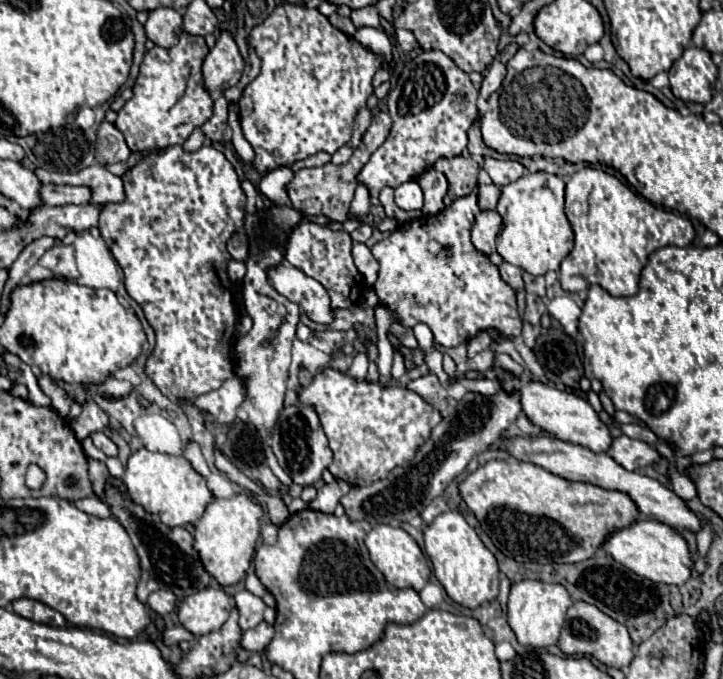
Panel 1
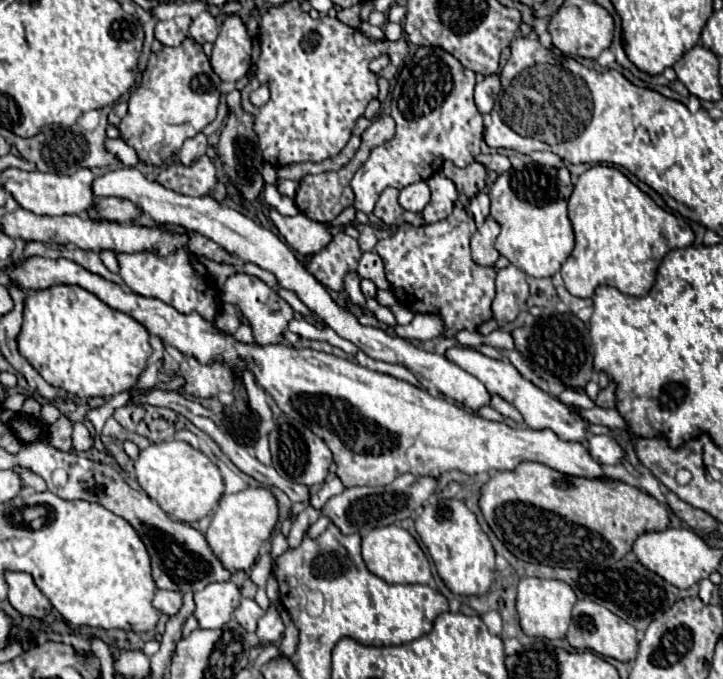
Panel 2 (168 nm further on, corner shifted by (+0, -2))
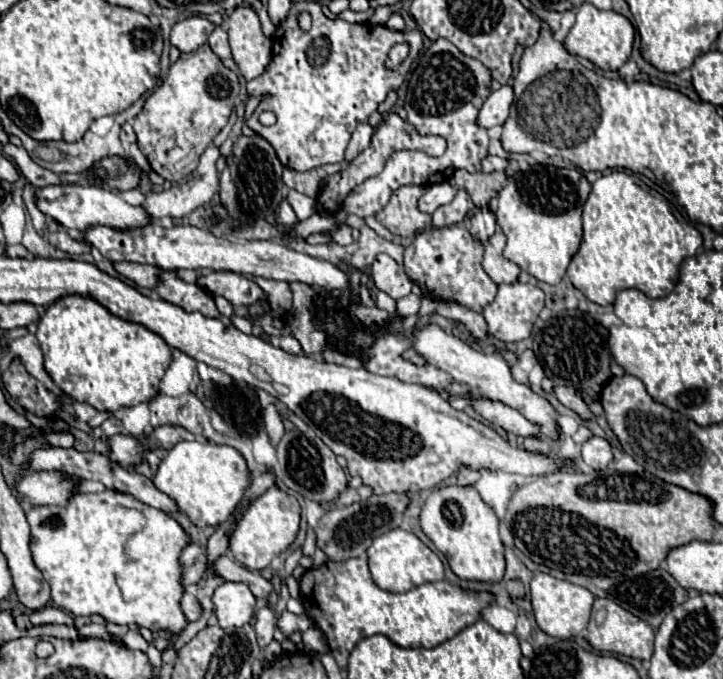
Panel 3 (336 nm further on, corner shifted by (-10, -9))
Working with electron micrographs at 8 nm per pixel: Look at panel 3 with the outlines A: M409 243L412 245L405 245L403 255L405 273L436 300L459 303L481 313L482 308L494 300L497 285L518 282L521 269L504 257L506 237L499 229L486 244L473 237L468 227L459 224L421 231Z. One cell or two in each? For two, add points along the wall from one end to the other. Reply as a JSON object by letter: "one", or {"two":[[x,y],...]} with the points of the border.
{"A":{"two":[[484,244],[482,246],[481,266],[497,284]]}}

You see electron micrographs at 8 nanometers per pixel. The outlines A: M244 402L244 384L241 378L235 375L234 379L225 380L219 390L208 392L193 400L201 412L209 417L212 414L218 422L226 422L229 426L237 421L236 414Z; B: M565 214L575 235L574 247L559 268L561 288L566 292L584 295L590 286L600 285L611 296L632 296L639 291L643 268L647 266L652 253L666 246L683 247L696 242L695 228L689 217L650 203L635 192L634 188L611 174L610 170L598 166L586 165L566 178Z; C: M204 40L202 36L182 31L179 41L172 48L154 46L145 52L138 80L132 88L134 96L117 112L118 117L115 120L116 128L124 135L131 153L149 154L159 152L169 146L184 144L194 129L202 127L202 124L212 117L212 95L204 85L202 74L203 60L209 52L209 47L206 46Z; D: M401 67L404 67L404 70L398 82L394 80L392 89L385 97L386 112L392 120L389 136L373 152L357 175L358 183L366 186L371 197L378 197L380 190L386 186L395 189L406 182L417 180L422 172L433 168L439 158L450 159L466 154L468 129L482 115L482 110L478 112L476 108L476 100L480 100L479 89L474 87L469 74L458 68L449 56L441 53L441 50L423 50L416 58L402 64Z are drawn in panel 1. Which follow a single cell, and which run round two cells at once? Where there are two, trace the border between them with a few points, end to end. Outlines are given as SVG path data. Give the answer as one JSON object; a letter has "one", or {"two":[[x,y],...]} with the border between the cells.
{"A":"one","B":"one","C":"one","D":"one"}

